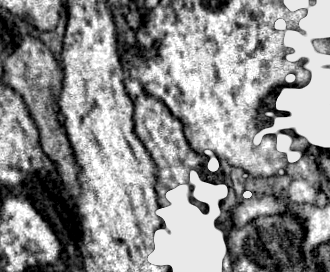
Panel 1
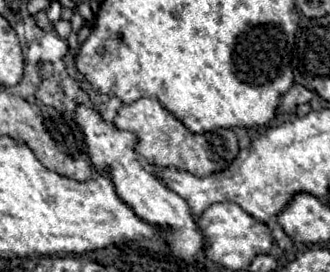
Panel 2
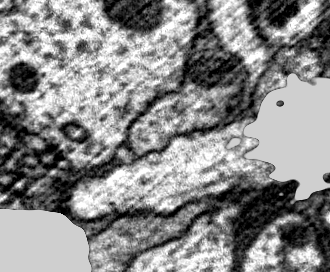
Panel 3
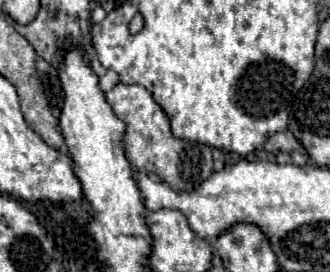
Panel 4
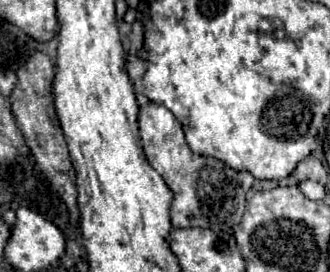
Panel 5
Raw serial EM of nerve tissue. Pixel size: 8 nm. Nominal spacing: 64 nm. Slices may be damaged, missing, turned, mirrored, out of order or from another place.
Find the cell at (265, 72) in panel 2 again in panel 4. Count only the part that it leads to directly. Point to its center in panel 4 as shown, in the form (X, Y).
(223, 40)

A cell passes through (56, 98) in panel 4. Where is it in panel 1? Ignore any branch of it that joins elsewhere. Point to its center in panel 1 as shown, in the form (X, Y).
(31, 68)

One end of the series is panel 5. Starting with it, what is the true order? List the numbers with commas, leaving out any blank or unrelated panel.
5, 1, 3, 4, 2

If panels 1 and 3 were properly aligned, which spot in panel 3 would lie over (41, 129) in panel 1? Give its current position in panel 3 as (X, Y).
(170, 242)

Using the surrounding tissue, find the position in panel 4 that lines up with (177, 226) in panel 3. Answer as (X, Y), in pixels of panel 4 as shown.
(37, 131)

